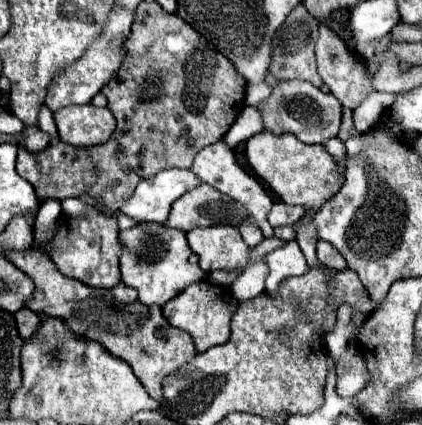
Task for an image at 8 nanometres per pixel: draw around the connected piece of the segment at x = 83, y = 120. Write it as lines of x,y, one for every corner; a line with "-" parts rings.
72,104
54,112
58,138
70,146
86,148
108,142
116,130
116,118
108,108
94,108
92,104

